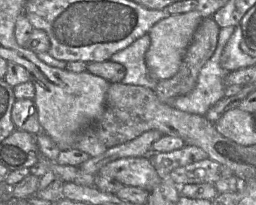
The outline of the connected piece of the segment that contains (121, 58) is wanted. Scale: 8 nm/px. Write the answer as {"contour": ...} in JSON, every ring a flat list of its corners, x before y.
{"contour":[[146,33,128,47,110,57,110,61,122,64,126,73,122,84,138,85,155,90,158,80,153,78,145,62,145,54,150,46,150,36]]}

